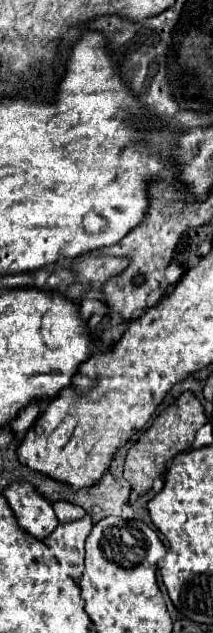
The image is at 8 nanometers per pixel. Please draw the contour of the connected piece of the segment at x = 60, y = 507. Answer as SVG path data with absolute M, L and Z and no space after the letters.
M55 503L53 505L59 523L71 523L77 521L81 517L85 517L85 509L79 505L71 505L71 503Z

